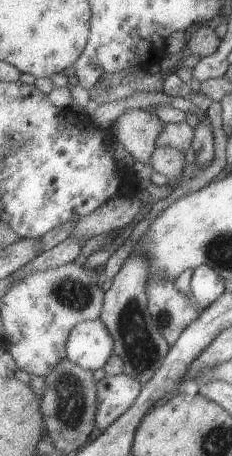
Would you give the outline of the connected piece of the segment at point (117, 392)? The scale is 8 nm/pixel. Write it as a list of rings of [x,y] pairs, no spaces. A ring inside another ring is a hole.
[[[124,373],[104,375],[95,382],[95,426],[101,432],[122,416],[141,391],[141,384]]]

